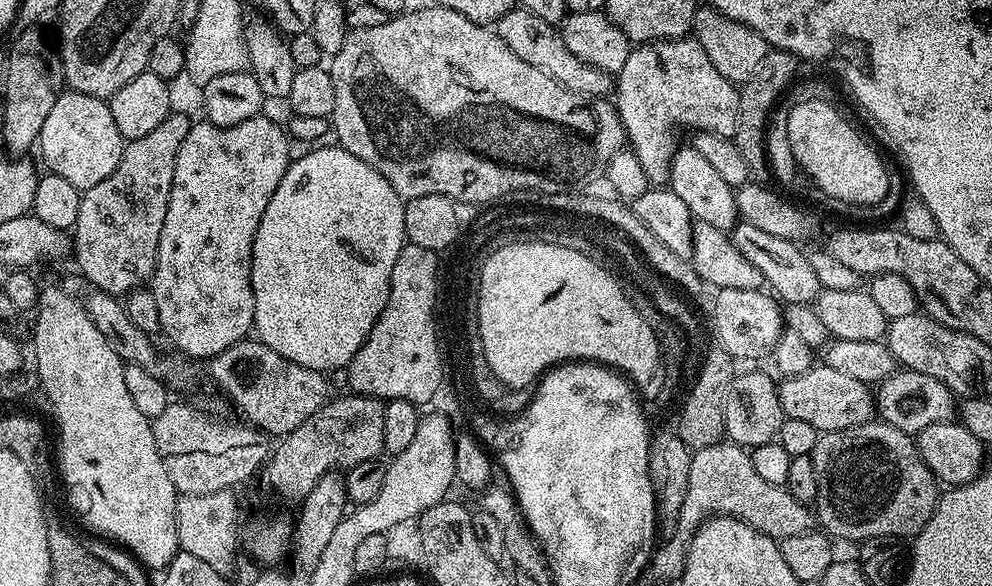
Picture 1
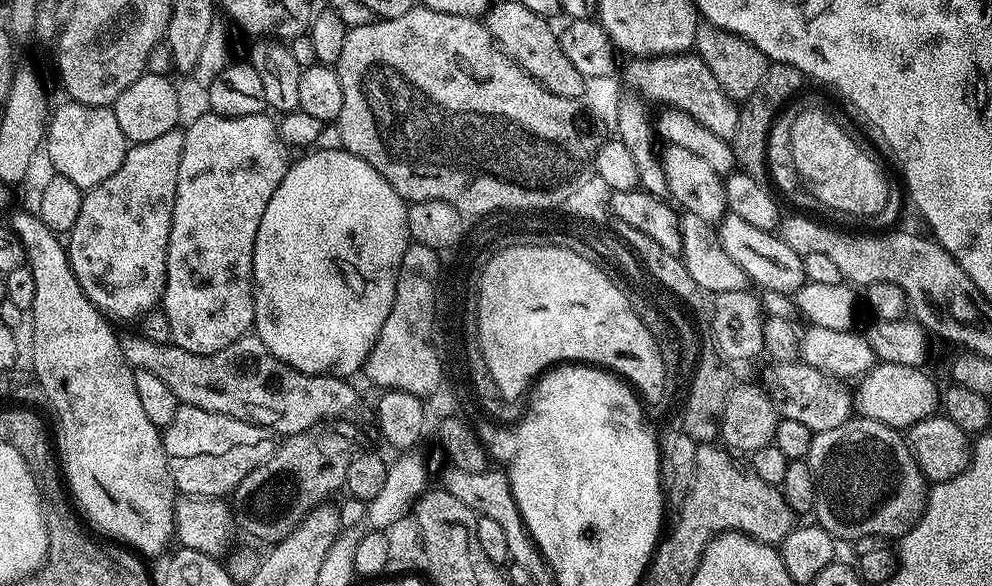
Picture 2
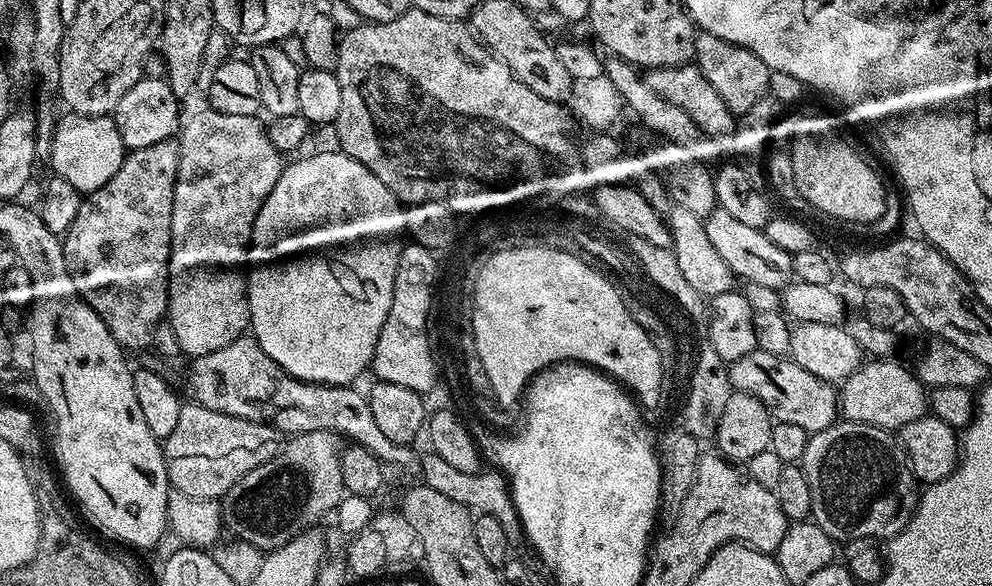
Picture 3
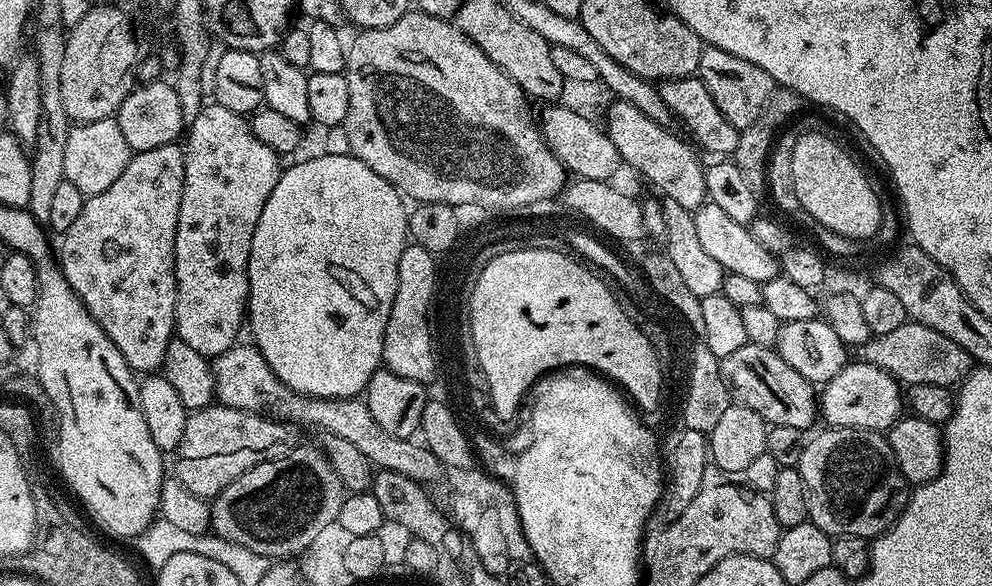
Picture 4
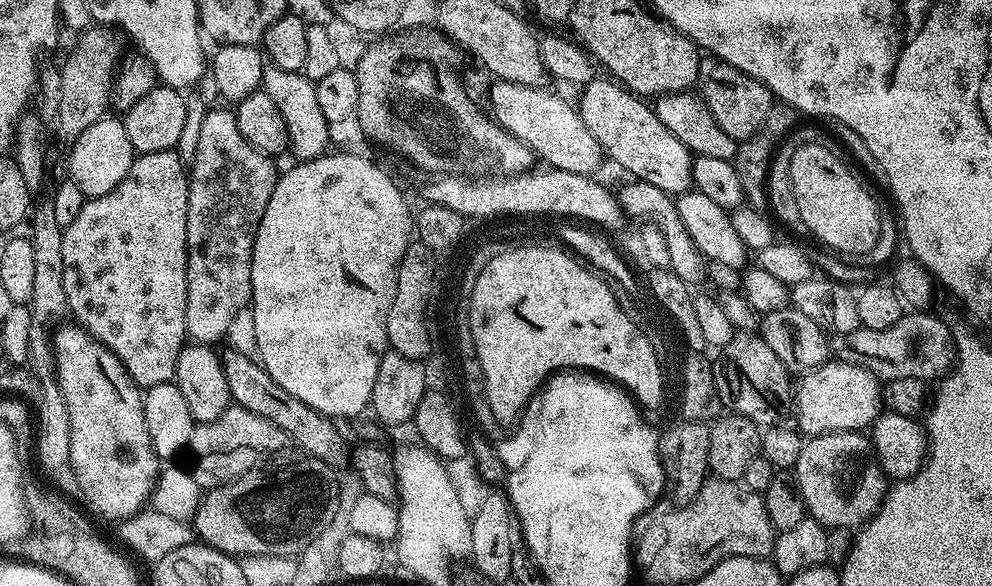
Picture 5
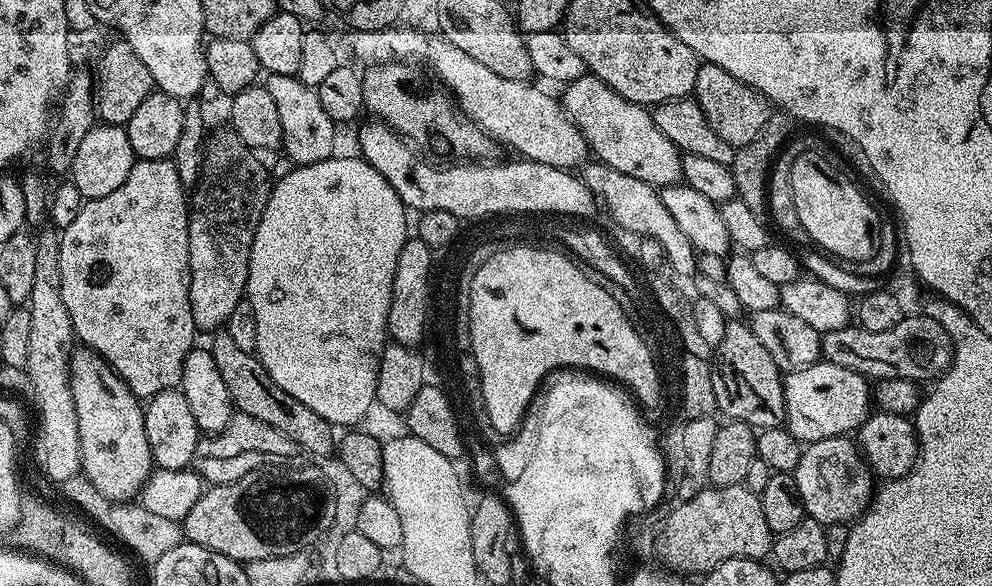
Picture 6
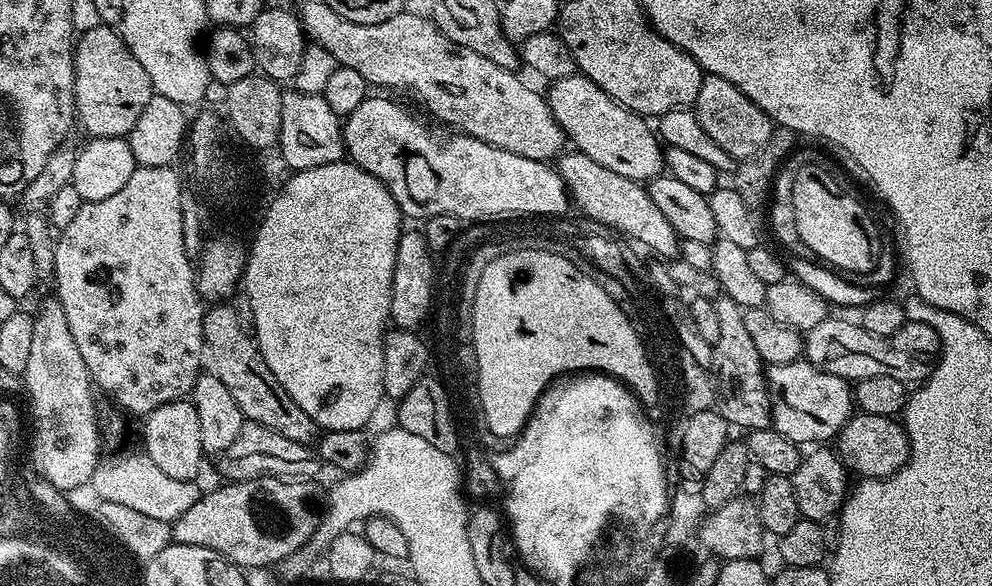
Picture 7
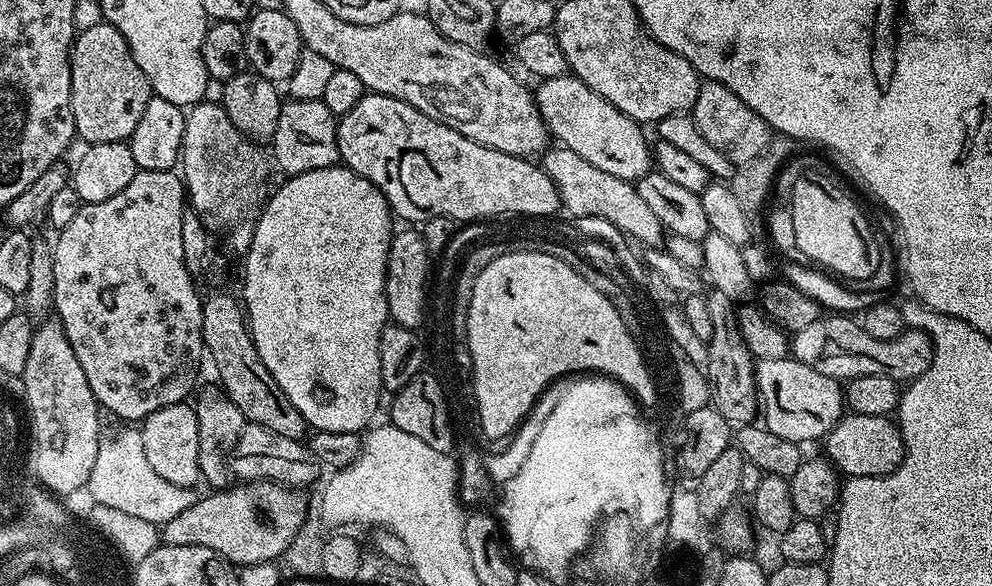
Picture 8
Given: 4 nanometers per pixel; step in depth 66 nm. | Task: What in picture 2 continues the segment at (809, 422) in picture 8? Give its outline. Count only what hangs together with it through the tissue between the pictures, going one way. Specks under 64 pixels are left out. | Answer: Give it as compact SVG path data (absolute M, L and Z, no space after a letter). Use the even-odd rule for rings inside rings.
M877 362L865 376L859 377L855 385L855 411L897 430L907 430L918 422L937 415L942 404L942 392L939 387L936 389L935 382L924 371L923 367Z

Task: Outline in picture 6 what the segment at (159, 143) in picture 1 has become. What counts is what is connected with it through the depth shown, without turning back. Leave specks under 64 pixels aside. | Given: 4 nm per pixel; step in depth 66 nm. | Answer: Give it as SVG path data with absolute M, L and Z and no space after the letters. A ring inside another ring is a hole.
M137 159L118 190L106 198L85 200L78 218L59 233L62 302L66 302L75 339L98 353L138 398L176 388L188 353L197 343L198 329L188 293L189 211L174 160Z

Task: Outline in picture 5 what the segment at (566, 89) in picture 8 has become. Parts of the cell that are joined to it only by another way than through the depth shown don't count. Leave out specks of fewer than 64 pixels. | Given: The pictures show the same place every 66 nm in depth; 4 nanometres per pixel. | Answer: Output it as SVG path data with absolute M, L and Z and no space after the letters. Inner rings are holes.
M597 78L583 85L578 100L578 111L586 130L598 138L600 149L609 161L629 172L629 177L650 182L666 195L679 198L692 188L692 161L694 153L662 122L658 122L653 105L647 99L628 91L623 84L611 78Z

